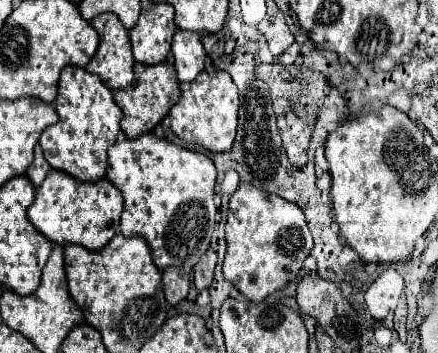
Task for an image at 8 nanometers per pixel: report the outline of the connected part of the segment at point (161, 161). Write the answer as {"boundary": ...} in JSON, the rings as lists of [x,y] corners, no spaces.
{"boundary":[[[148,133],[110,147],[106,179],[124,197],[120,233],[126,237],[142,235],[158,269],[192,269],[208,251],[216,227],[216,167],[204,153],[178,147]]]}

